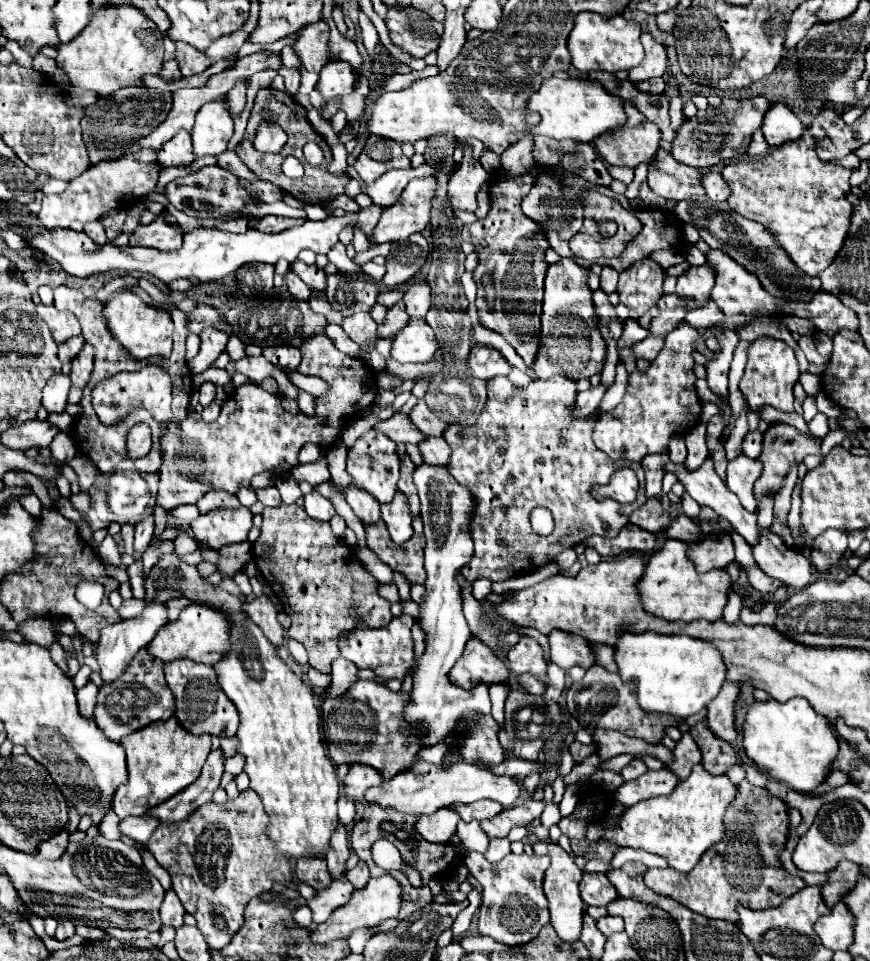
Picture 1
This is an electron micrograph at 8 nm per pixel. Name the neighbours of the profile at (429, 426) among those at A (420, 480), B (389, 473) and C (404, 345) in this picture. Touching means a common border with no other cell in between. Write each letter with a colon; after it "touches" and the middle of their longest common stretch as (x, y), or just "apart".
A: apart
B: apart
C: apart

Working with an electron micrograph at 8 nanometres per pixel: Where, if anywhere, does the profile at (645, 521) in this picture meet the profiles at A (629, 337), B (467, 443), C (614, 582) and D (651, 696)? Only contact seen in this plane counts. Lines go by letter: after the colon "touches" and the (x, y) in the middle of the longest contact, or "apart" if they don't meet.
A: apart
B: touches (635, 509)
C: apart
D: apart

